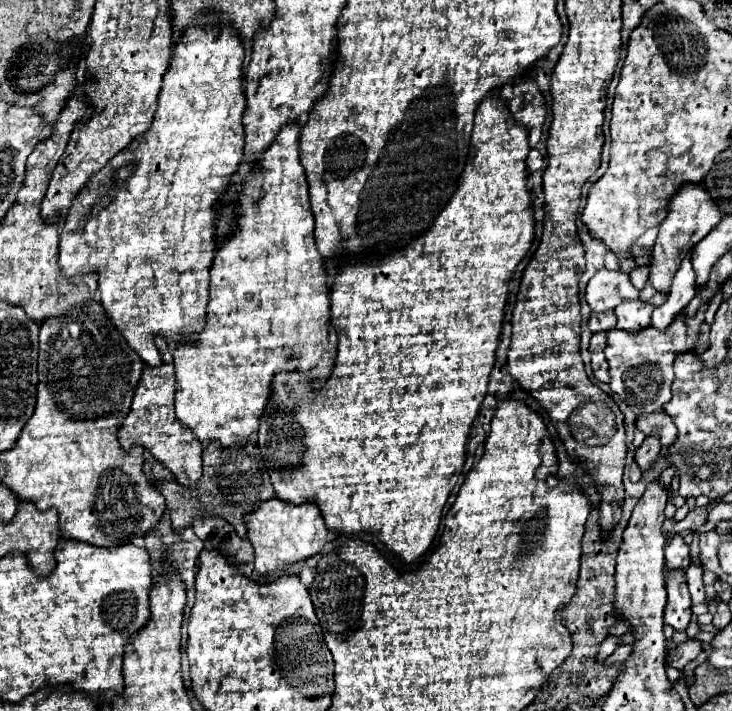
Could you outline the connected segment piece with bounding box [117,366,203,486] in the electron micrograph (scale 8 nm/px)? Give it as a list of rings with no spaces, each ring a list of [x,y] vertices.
[[[147,366],[135,388],[129,413],[117,432],[117,438],[125,452],[135,444],[149,448],[149,452],[175,474],[177,482],[181,482],[183,486],[195,486],[201,478],[203,446],[201,442],[195,440],[189,428],[185,428],[183,424],[177,424],[173,398],[175,398],[175,378],[159,376],[155,368]]]

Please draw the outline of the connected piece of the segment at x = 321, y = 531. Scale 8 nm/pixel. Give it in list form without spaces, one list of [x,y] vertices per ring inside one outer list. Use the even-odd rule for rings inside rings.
[[[271,496],[263,504],[255,508],[247,518],[247,536],[255,548],[255,570],[261,574],[273,574],[277,568],[285,564],[293,564],[305,560],[317,552],[333,538],[333,532],[325,528],[323,516],[315,504],[289,504]]]

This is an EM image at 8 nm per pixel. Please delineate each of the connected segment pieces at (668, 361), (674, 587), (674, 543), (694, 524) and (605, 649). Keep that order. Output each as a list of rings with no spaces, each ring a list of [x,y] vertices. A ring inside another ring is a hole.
[[[701,306],[695,318],[687,320],[683,314],[675,318],[675,322],[669,326],[667,332],[659,332],[657,328],[645,328],[641,332],[629,334],[623,330],[609,330],[607,332],[607,348],[605,356],[609,362],[609,374],[611,374],[611,390],[627,402],[627,406],[635,414],[643,412],[657,412],[671,400],[671,384],[673,384],[673,360],[681,356],[681,352],[693,352],[697,348],[699,338],[699,326],[703,322],[703,312],[707,308]]]
[[[681,570],[669,572],[665,578],[667,584],[667,606],[665,606],[665,624],[673,626],[677,632],[685,632],[691,622],[691,596],[685,584]]]
[[[679,534],[671,536],[665,546],[665,568],[681,568],[687,572],[689,568],[689,546],[683,542]]]
[[[709,506],[707,508],[695,508],[695,510],[691,510],[681,522],[679,522],[679,532],[687,532],[687,530],[695,530],[695,528],[699,528],[699,526],[703,526],[703,522],[707,520],[707,510],[709,510]]]
[[[610,636],[601,645],[597,654],[597,660],[603,662],[620,645],[621,636]]]

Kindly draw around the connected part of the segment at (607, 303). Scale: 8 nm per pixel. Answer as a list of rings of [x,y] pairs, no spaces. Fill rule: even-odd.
[[[599,270],[587,284],[585,300],[593,312],[605,312],[617,308],[621,300],[637,300],[639,290],[631,284],[629,274]]]

